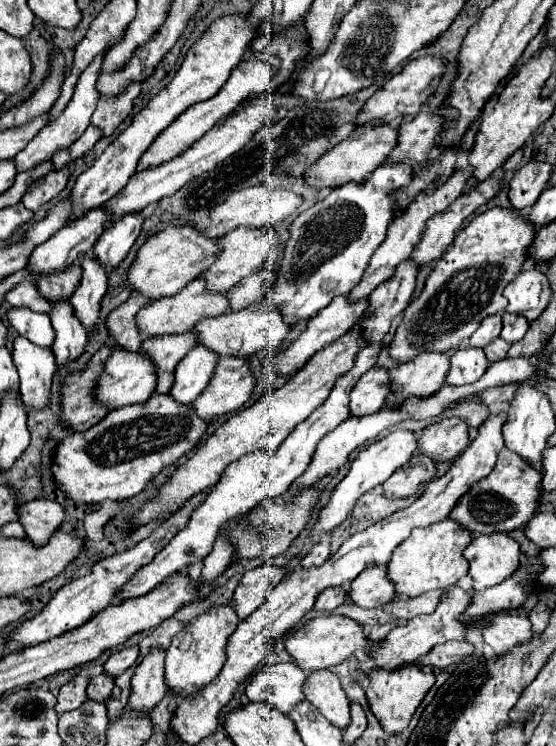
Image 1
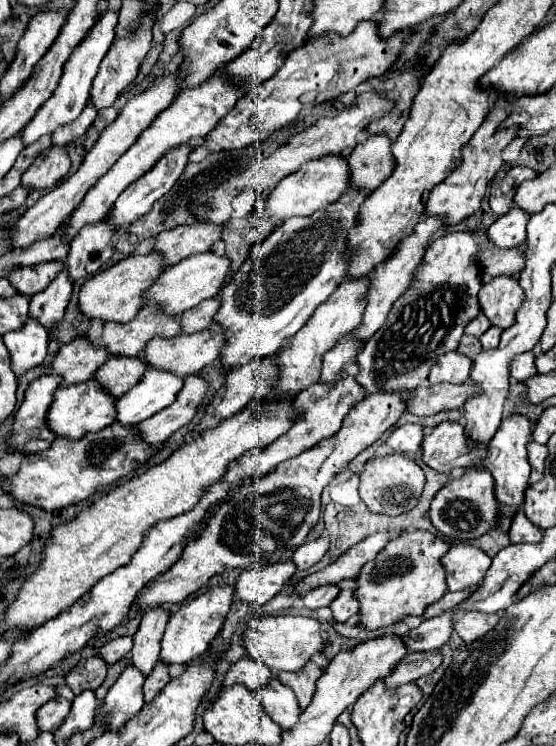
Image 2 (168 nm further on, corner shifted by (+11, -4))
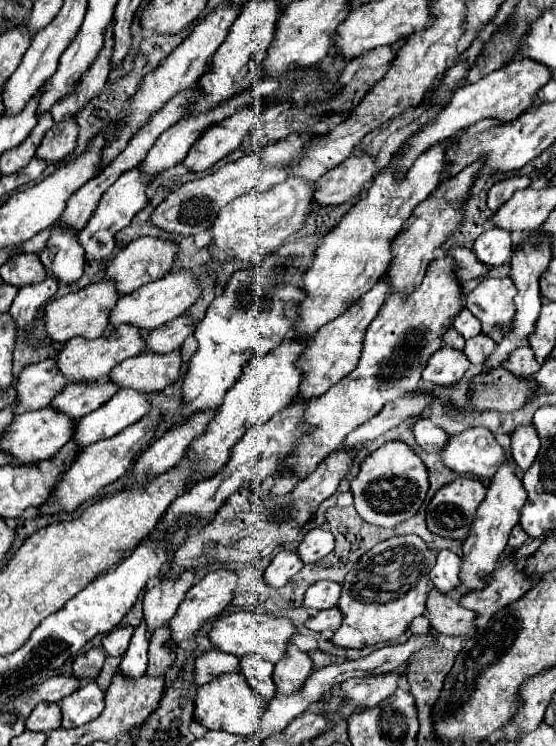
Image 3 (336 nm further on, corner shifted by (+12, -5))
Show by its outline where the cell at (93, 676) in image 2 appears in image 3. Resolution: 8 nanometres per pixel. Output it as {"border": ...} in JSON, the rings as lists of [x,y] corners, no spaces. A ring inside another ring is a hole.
{"border":[[[92,648],[86,654],[80,654],[74,658],[72,668],[74,668],[74,676],[78,676],[80,680],[86,678],[96,678],[100,674],[100,668],[106,660],[106,652],[104,648]]]}

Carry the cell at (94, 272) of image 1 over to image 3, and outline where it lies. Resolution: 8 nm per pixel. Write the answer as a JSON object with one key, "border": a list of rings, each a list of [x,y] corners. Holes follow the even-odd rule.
{"border":[[[140,164],[134,166],[132,170],[126,170],[102,196],[96,212],[92,214],[92,218],[88,220],[86,228],[80,232],[78,240],[82,244],[82,248],[86,250],[86,260],[106,260],[112,256],[114,250],[114,234],[122,228],[126,228],[130,224],[130,220],[134,218],[136,212],[140,212],[146,204],[148,204],[148,196],[146,196],[146,188],[148,188],[150,176],[142,172]]]}

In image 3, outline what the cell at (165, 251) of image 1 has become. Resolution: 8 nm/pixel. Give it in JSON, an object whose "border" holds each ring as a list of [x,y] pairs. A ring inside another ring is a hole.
{"border":[[[102,280],[98,284],[90,284],[78,292],[72,292],[48,302],[42,316],[46,336],[54,342],[68,342],[70,338],[76,338],[76,336],[86,338],[86,340],[102,336],[102,332],[108,328],[108,312],[114,308],[118,298],[120,296],[112,280]]]}

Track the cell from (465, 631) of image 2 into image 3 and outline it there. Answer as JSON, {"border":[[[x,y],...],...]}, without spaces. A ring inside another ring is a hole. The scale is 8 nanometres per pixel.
{"border":[[[438,588],[430,590],[426,600],[426,612],[430,618],[430,628],[440,634],[470,634],[474,628],[474,612],[460,606],[450,594],[438,592]]]}

